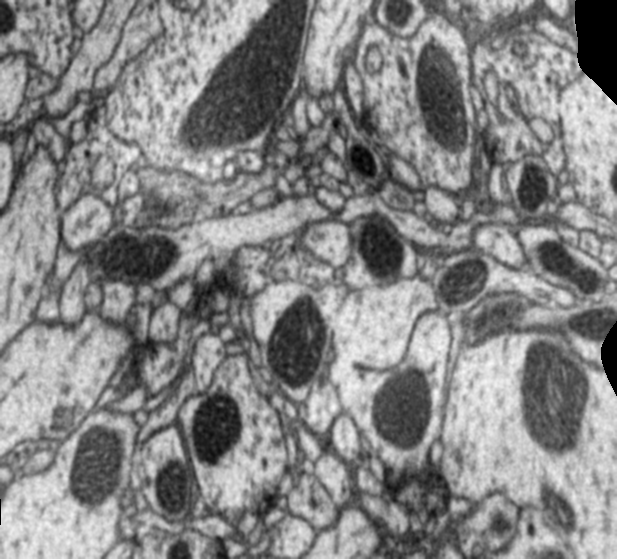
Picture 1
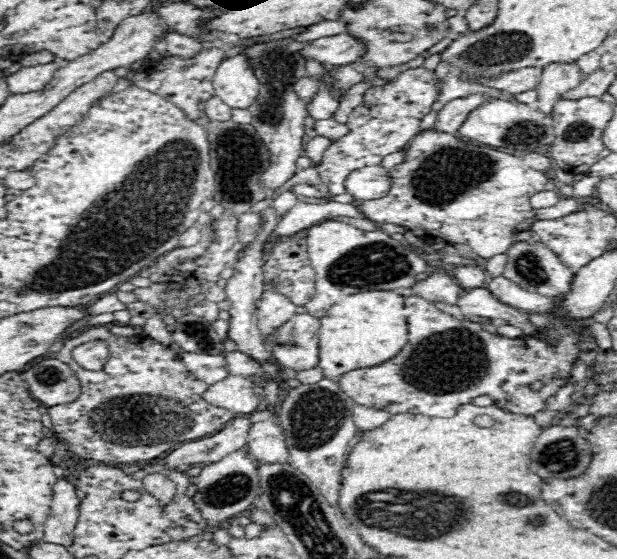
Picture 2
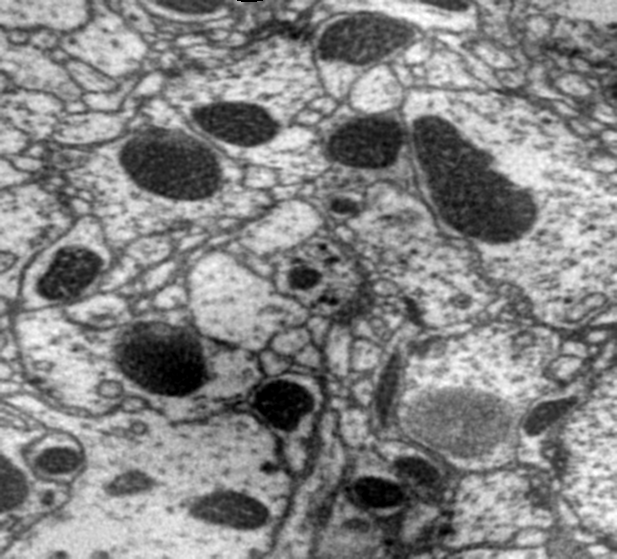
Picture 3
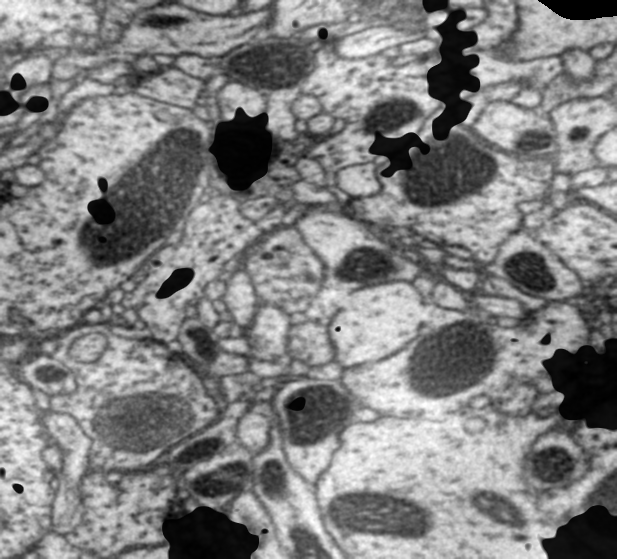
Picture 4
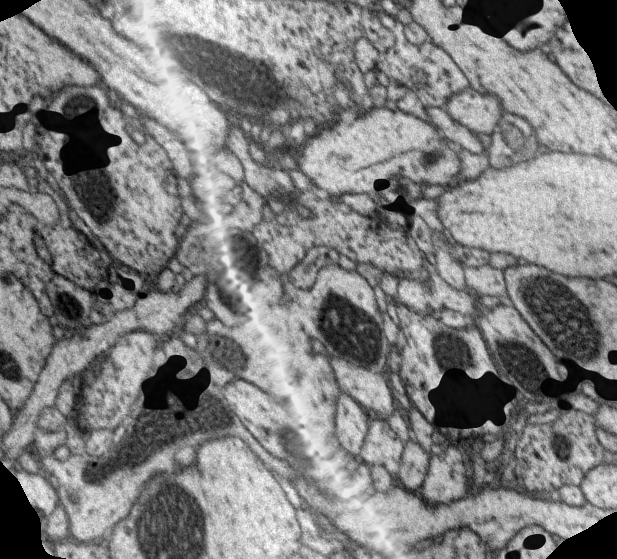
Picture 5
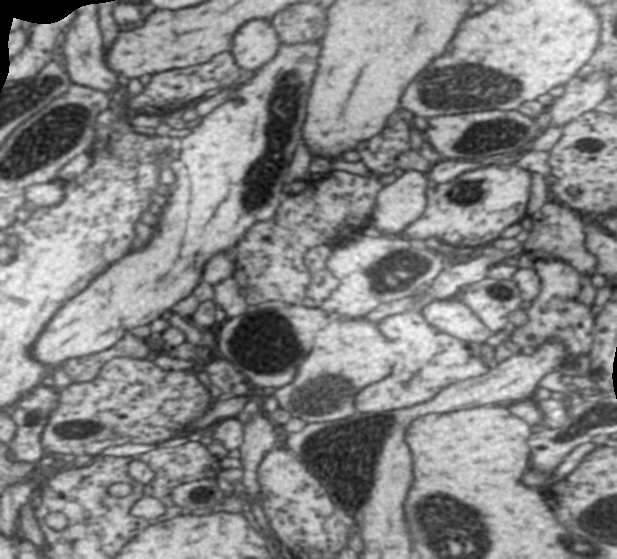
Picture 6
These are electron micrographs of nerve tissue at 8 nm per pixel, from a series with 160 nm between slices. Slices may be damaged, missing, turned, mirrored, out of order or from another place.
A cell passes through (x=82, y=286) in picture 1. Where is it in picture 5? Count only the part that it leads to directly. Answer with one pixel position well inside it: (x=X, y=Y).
(x=458, y=136)

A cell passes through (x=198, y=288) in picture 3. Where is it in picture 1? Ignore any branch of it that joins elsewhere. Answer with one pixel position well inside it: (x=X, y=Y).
(x=375, y=327)

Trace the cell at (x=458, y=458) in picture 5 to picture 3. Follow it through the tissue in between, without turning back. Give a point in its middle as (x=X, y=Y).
(x=23, y=219)

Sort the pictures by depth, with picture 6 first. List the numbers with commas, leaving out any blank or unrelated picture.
6, 5, 1, 2, 4, 3

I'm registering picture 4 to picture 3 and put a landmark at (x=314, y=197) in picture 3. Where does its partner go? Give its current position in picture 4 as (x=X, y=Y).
(x=300, y=194)

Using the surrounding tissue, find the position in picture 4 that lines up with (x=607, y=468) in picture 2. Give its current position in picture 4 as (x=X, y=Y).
(x=600, y=475)

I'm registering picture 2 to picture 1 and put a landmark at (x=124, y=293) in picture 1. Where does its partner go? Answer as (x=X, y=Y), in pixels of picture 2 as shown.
(x=308, y=103)

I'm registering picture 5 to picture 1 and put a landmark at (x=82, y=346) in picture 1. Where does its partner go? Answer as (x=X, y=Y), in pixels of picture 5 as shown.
(x=523, y=204)

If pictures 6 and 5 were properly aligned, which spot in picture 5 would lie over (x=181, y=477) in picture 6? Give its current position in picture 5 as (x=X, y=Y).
(x=71, y=271)

